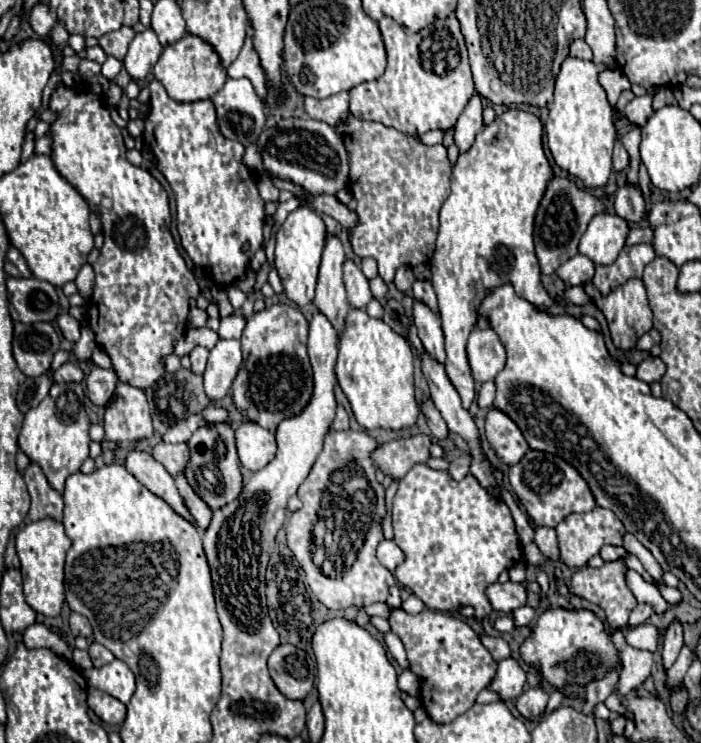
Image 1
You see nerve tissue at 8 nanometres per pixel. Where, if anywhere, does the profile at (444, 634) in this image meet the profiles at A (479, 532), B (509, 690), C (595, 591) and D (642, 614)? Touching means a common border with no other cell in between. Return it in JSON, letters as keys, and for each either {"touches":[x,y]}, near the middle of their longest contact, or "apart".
{"A":{"touches":[439,610]},"B":{"touches":[494,675]},"C":"apart","D":"apart"}

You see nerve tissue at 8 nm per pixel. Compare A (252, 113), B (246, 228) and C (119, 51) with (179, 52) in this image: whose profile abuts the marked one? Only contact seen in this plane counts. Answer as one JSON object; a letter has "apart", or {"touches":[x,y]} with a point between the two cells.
{"A":{"touches":[220,88]},"B":{"touches":[175,99]},"C":"apart"}

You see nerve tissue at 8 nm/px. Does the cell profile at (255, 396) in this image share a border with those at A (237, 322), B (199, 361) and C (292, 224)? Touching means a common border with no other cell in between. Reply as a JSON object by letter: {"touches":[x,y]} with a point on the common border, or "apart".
{"A":{"touches":[243,328]},"B":"apart","C":{"touches":[292,303]}}

